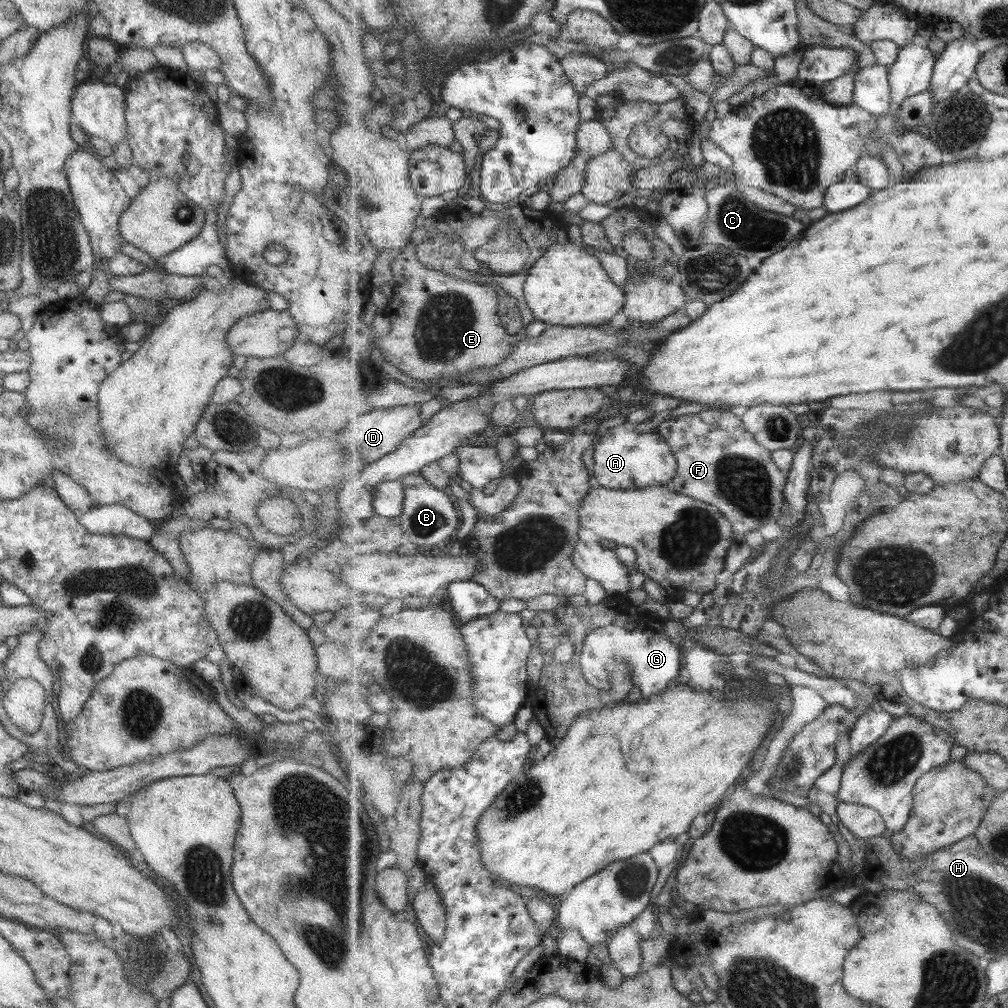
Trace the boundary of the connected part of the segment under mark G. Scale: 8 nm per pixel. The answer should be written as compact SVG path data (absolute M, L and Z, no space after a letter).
M615 625L603 626L593 630L588 641L584 644L584 650L580 661L585 678L598 689L610 690L611 672L609 665L615 661L625 660L629 663L629 679L633 681L642 694L642 697L649 698L658 695L674 684L674 680L681 672L681 647L673 643L663 630L633 630L627 631Z

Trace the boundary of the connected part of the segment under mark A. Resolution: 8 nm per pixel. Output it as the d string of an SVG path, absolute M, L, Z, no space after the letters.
M635 423L613 427L603 436L594 448L594 463L593 475L598 484L615 490L669 485L678 471L676 454L657 428L651 433L639 433Z

